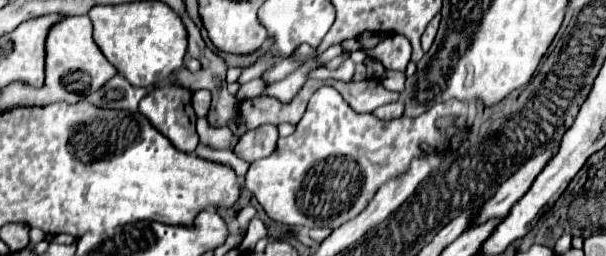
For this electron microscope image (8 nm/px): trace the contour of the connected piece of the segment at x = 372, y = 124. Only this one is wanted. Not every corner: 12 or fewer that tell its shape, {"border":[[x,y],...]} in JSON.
{"border":[[332,86],[246,188],[270,220],[338,228],[438,146],[418,118],[358,114]]}

